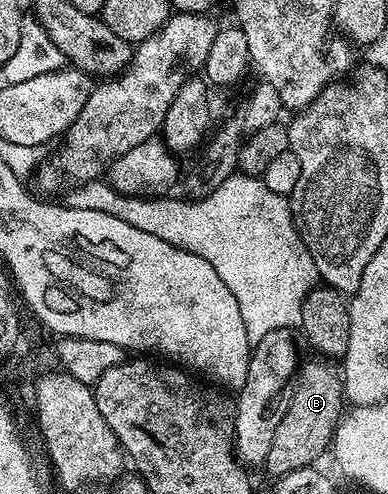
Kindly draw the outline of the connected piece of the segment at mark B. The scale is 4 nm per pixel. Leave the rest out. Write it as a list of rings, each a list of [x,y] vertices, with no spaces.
[[[313,359],[307,364],[305,361],[299,367],[293,381],[294,389],[291,392],[289,389],[288,399],[285,401],[286,409],[282,416],[277,417],[278,425],[264,463],[264,468],[271,472],[271,477],[277,478],[292,470],[311,467],[317,461],[314,459],[325,448],[327,451],[331,447],[338,421],[344,415],[344,389],[339,369],[329,359]]]

